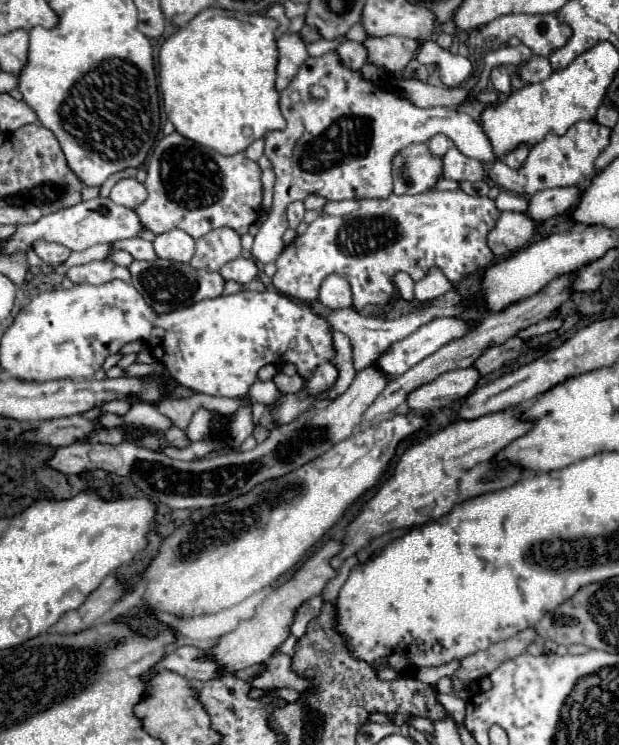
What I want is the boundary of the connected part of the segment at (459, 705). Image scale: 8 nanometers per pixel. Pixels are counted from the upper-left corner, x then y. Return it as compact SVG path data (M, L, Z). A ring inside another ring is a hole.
M438 695L438 699L444 705L444 709L452 713L452 717L454 717L456 723L464 721L464 701L462 699L458 699L454 695Z

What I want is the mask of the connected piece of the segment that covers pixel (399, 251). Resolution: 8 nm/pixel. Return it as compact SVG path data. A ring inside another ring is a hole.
M426 191L418 195L390 195L388 199L352 199L352 201L328 201L308 231L296 237L278 257L274 287L304 303L312 303L318 297L320 283L330 273L340 273L348 279L354 295L354 307L362 309L368 303L386 305L394 293L392 277L396 271L406 271L414 281L420 281L430 267L438 267L450 281L460 281L464 275L478 269L486 269L494 255L486 245L486 235L498 221L500 211L488 197L472 197L464 191Z

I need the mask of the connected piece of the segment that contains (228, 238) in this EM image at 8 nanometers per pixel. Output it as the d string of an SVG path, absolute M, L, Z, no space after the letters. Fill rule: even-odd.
M230 227L212 229L210 233L206 233L196 241L196 253L190 265L194 269L218 271L228 261L240 257L240 251L242 245L240 245L240 235L236 231L232 231Z

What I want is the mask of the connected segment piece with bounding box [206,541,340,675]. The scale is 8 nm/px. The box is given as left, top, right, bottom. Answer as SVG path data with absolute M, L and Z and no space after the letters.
M328 541L326 545L322 545L312 557L308 557L304 561L304 565L282 585L278 585L264 601L262 605L256 607L256 613L250 619L242 619L238 623L236 629L232 629L230 633L222 635L216 645L212 649L206 651L206 655L218 665L222 675L236 675L238 671L264 663L274 651L276 647L290 635L288 627L292 623L292 615L296 611L296 607L304 601L308 601L314 595L320 595L320 591L324 589L324 585L328 583L328 579L332 579L336 575L336 571L328 565L330 557L334 557L340 551L340 541Z

